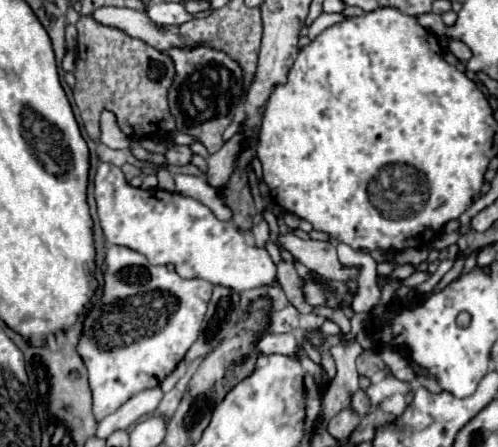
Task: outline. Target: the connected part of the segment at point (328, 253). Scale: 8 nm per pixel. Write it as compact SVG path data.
M279 234L277 244L293 254L293 258L305 264L311 272L331 278L331 280L349 280L357 278L355 268L345 268L337 260L335 246L329 242L315 242L315 240L301 240L295 234Z

